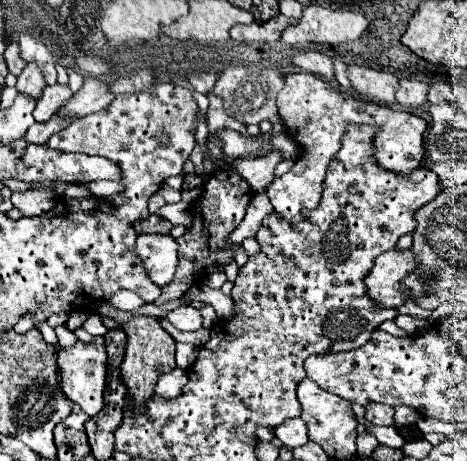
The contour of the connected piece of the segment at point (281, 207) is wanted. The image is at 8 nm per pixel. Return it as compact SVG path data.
M307 72L289 74L285 78L285 86L277 94L277 108L285 132L289 132L289 136L293 136L293 140L301 146L301 156L293 164L293 168L281 178L275 178L267 188L267 196L275 212L289 224L305 220L307 214L319 206L329 162L341 150L341 140L345 136L347 124L373 124L377 128L377 134L373 138L373 156L381 168L397 172L401 176L409 176L421 166L425 154L423 132L427 128L427 122L405 110L391 110L389 106L379 106L347 96L341 90L329 86L319 76Z

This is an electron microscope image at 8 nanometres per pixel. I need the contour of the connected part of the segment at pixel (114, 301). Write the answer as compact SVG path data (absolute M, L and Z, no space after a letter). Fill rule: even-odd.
M125 290L125 292L117 292L117 296L109 298L109 304L111 306L117 306L117 308L121 308L123 311L131 311L142 306L144 302L134 292Z

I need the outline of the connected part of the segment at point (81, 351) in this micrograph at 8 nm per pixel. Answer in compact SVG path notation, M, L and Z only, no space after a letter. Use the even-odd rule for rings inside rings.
M97 336L93 344L77 342L69 350L59 352L59 368L63 374L63 392L69 400L81 406L87 416L97 416L105 405L104 390L107 379L107 354L103 338Z

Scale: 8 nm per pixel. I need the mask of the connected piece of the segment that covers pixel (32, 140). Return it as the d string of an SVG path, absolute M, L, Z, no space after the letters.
M53 116L53 118L47 120L47 122L35 122L35 124L25 132L23 138L25 138L29 144L45 144L51 134L61 132L65 126L67 126L65 120L57 120L57 116Z

